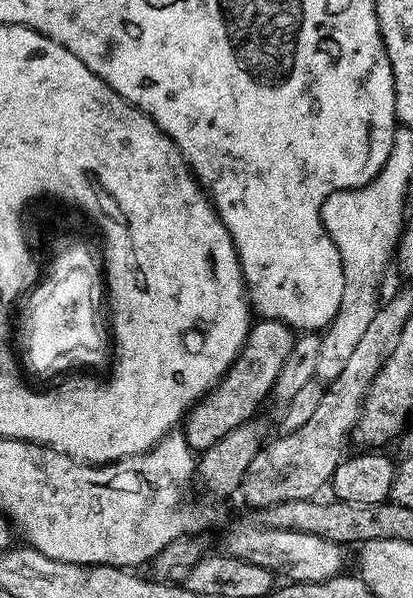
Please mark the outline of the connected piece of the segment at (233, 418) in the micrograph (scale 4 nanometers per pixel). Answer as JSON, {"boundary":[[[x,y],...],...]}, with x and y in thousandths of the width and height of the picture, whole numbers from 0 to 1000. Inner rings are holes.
{"boundary":[[[659,532],[622,537],[603,550],[596,569],[581,584],[581,594],[567,609],[533,632],[533,640],[513,647],[462,686],[446,696],[441,724],[467,756],[506,753],[547,722],[567,722],[586,707],[622,697],[620,684],[642,671],[651,671],[663,635],[673,635],[673,622],[683,622],[683,609],[692,609],[692,595],[702,595],[702,582],[712,582],[719,560],[705,545],[688,538],[666,538]]]}

